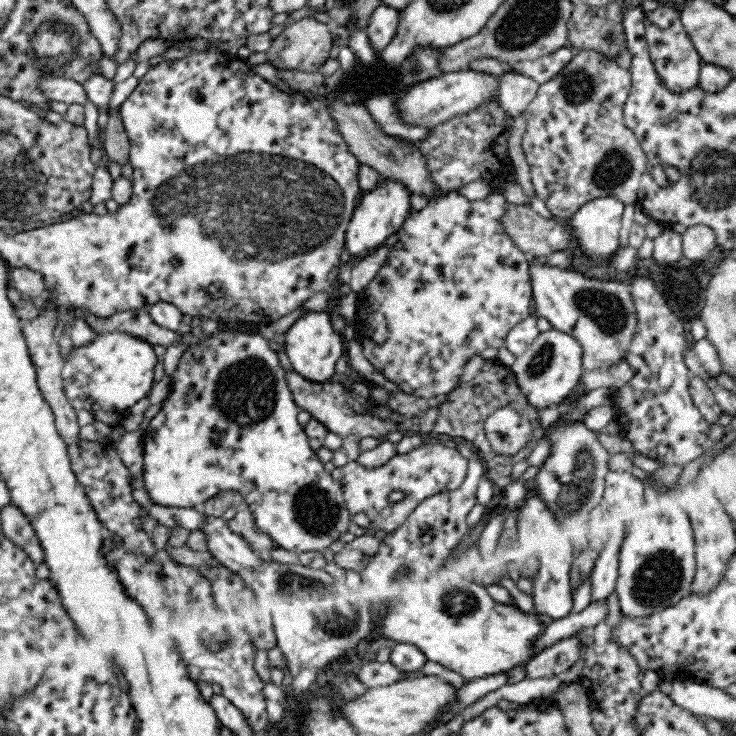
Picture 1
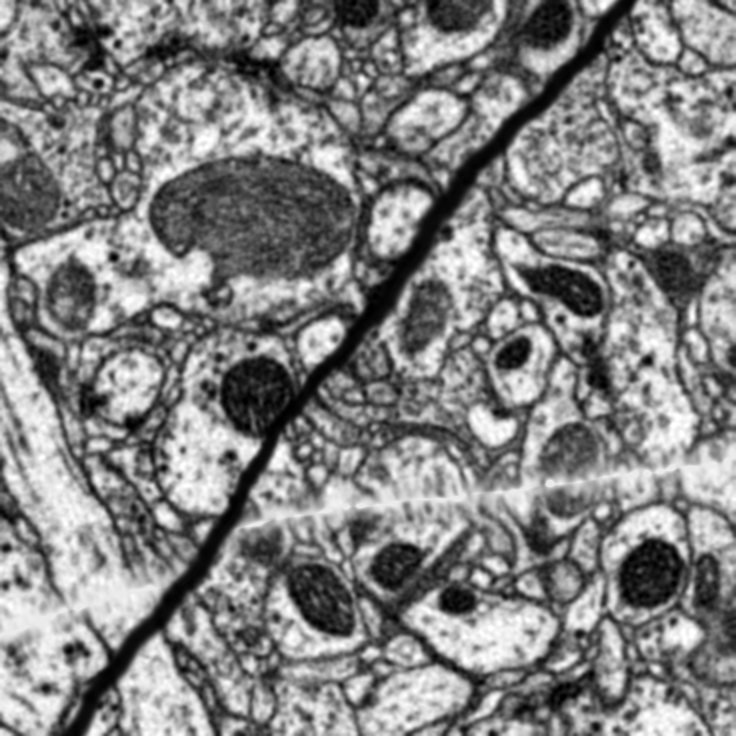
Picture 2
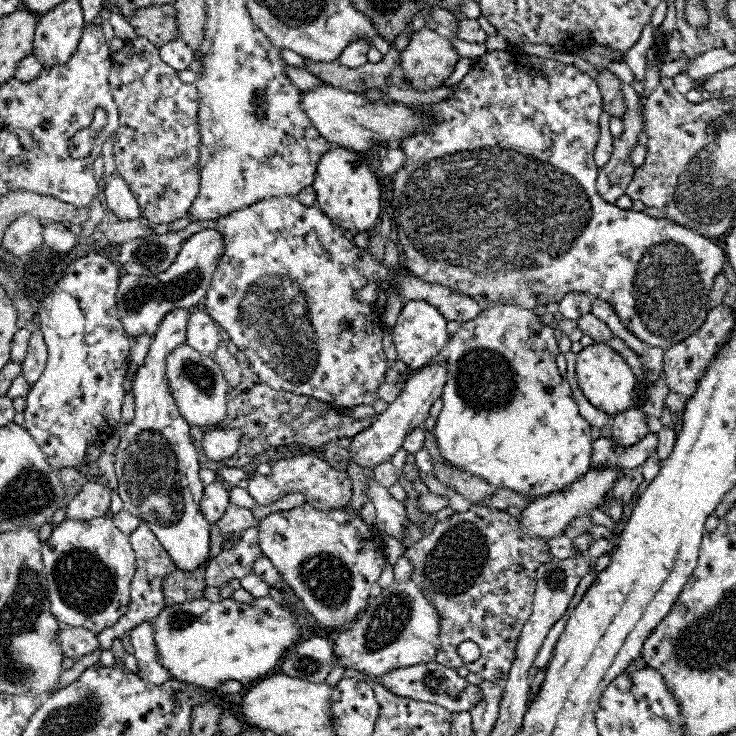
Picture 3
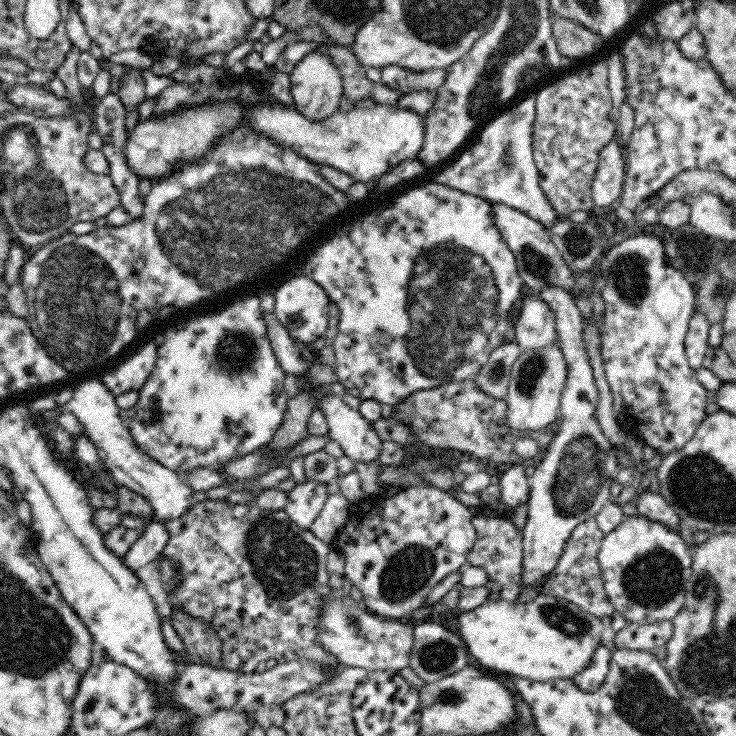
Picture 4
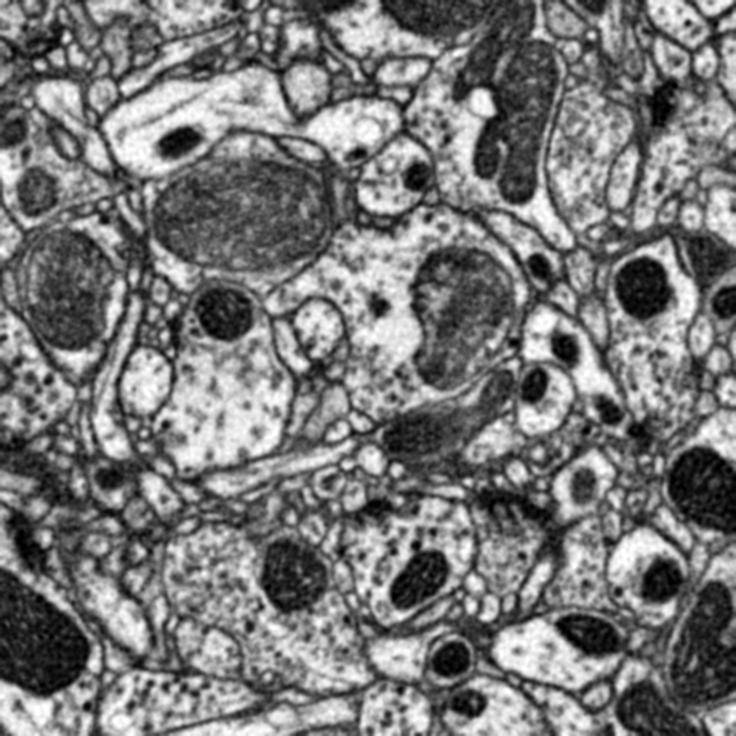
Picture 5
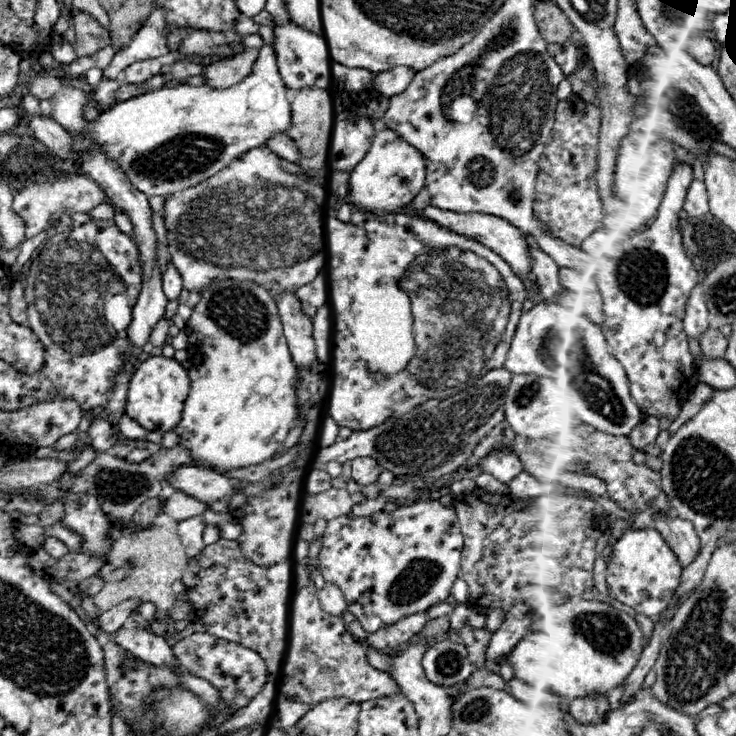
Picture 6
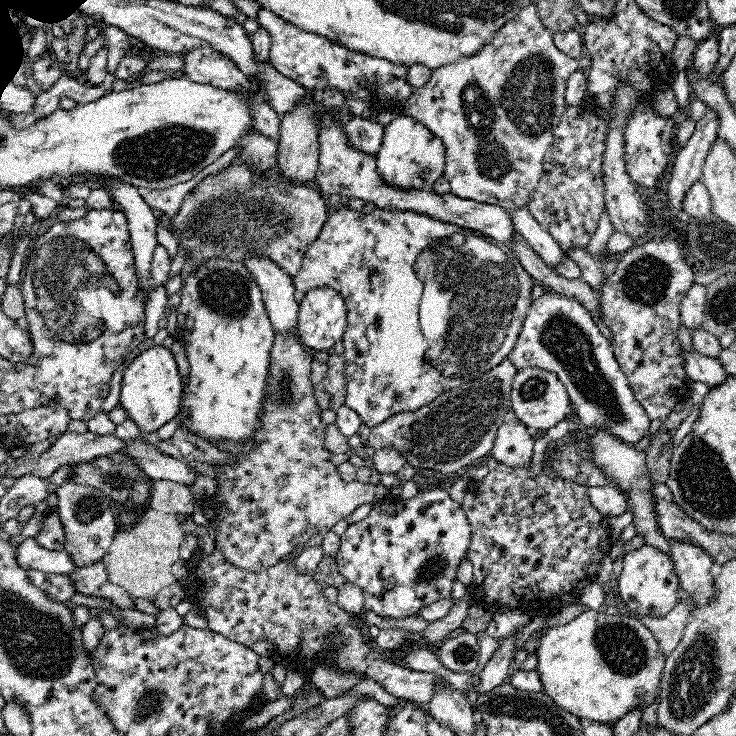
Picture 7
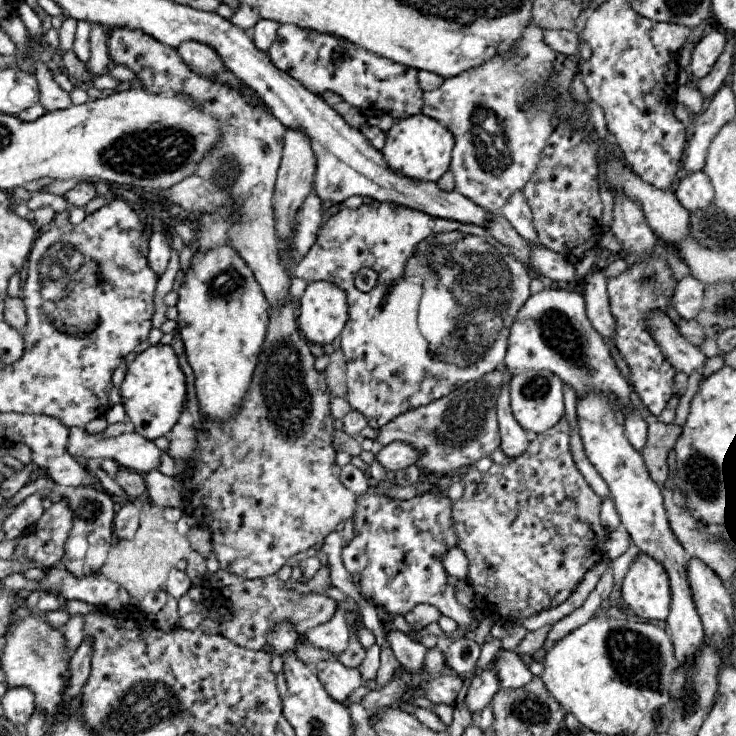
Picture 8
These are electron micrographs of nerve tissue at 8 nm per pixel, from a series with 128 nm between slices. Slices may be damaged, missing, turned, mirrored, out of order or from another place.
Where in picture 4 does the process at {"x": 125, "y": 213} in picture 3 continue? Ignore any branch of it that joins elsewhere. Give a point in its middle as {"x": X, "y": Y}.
{"x": 608, "y": 185}

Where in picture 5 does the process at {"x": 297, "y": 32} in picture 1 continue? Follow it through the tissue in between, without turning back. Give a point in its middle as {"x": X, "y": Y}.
{"x": 307, "y": 85}

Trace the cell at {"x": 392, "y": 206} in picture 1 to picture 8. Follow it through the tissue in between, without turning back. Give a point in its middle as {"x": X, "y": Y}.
{"x": 419, "y": 149}

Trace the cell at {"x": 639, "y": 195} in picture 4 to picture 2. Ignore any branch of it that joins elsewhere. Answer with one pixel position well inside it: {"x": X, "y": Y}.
{"x": 696, "y": 126}

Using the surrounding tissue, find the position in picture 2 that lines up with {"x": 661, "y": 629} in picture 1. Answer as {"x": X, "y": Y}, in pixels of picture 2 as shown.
{"x": 655, "y": 625}

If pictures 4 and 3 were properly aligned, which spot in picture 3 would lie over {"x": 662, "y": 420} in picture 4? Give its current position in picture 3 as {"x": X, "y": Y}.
{"x": 70, "y": 425}

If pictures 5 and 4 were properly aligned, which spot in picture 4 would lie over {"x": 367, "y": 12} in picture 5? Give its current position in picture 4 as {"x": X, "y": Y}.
{"x": 374, "y": 23}

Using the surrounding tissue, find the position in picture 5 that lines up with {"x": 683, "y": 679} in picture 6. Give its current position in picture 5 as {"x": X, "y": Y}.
{"x": 688, "y": 687}

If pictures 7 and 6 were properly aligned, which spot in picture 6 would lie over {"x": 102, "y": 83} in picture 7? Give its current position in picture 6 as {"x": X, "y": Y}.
{"x": 108, "y": 91}

